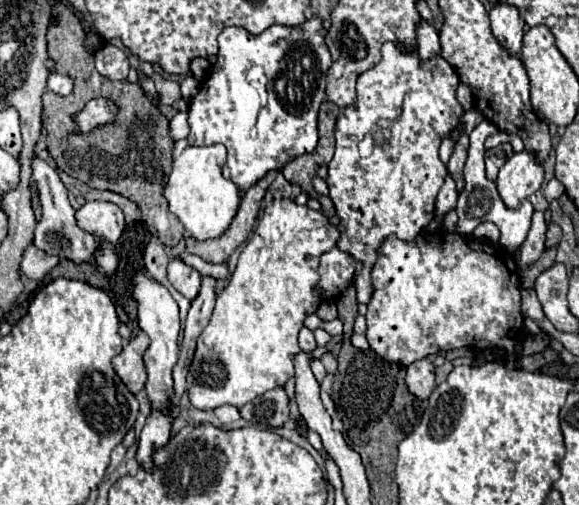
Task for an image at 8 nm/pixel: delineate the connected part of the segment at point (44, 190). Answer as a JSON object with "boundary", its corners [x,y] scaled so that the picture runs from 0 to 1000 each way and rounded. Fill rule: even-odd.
{"boundary":[[[59,309],[55,313],[55,356],[66,368],[69,380],[69,400],[73,400],[73,436],[62,448],[62,471],[59,471],[59,487],[66,487],[69,495],[76,495],[79,503],[90,507],[104,507],[114,515],[124,515],[128,523],[142,523],[142,519],[166,519],[166,499],[173,491],[173,479],[166,467],[138,455],[128,440],[128,412],[117,400],[117,376],[111,372],[107,356],[100,352],[100,345],[93,341],[90,329],[83,329],[73,313]]]}

